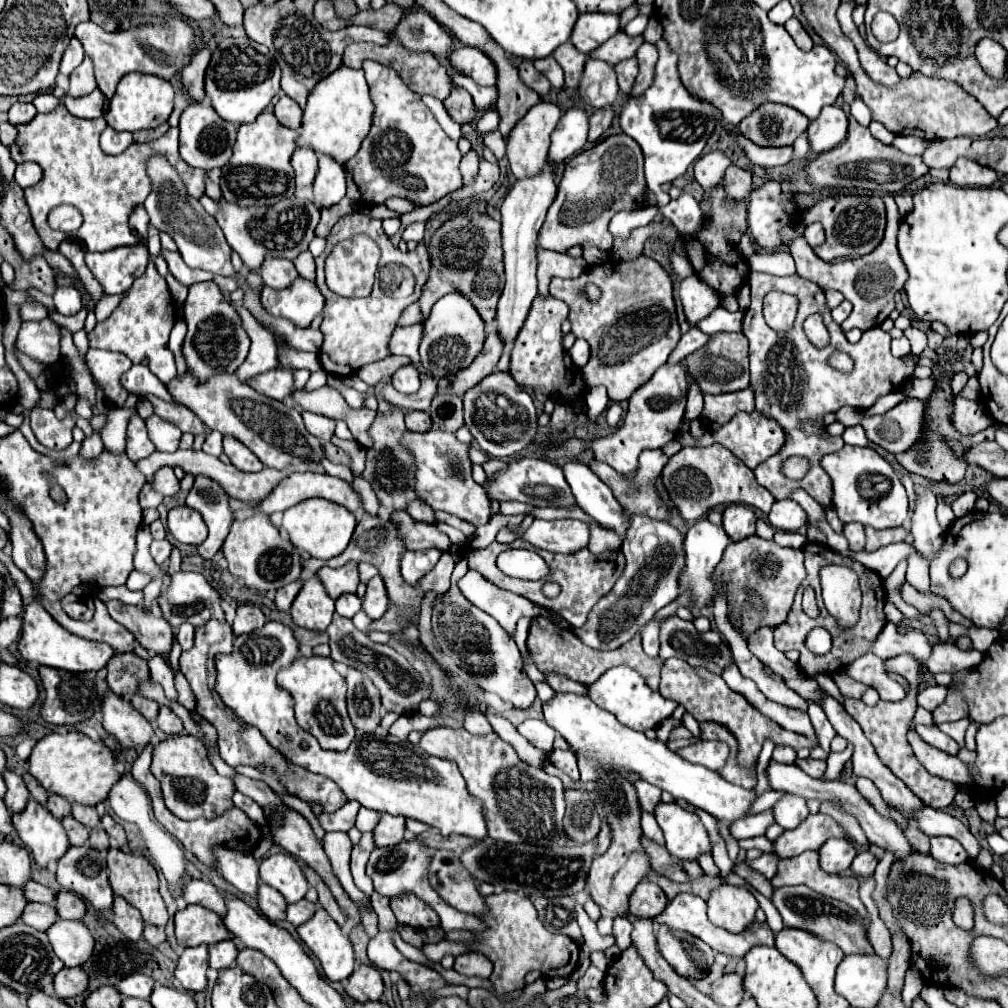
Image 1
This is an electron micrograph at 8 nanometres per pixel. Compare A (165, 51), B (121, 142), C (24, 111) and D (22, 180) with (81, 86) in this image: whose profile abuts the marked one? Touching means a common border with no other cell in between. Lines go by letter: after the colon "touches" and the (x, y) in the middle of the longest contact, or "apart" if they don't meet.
A: touches (93, 69)
B: apart
C: apart
D: apart

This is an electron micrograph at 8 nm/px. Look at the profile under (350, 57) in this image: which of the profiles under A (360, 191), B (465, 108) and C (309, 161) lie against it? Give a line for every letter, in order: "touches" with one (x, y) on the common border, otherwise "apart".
A: touches (395, 71)
B: touches (449, 94)
C: apart

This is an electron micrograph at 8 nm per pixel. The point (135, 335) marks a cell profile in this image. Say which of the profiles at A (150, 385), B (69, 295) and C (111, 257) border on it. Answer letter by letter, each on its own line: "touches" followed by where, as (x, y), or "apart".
A: touches (151, 372)
B: apart
C: touches (137, 278)

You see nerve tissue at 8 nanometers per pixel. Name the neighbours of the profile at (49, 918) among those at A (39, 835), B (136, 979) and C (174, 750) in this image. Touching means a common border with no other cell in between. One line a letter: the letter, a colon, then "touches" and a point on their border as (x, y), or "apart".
A: apart
B: apart
C: apart

